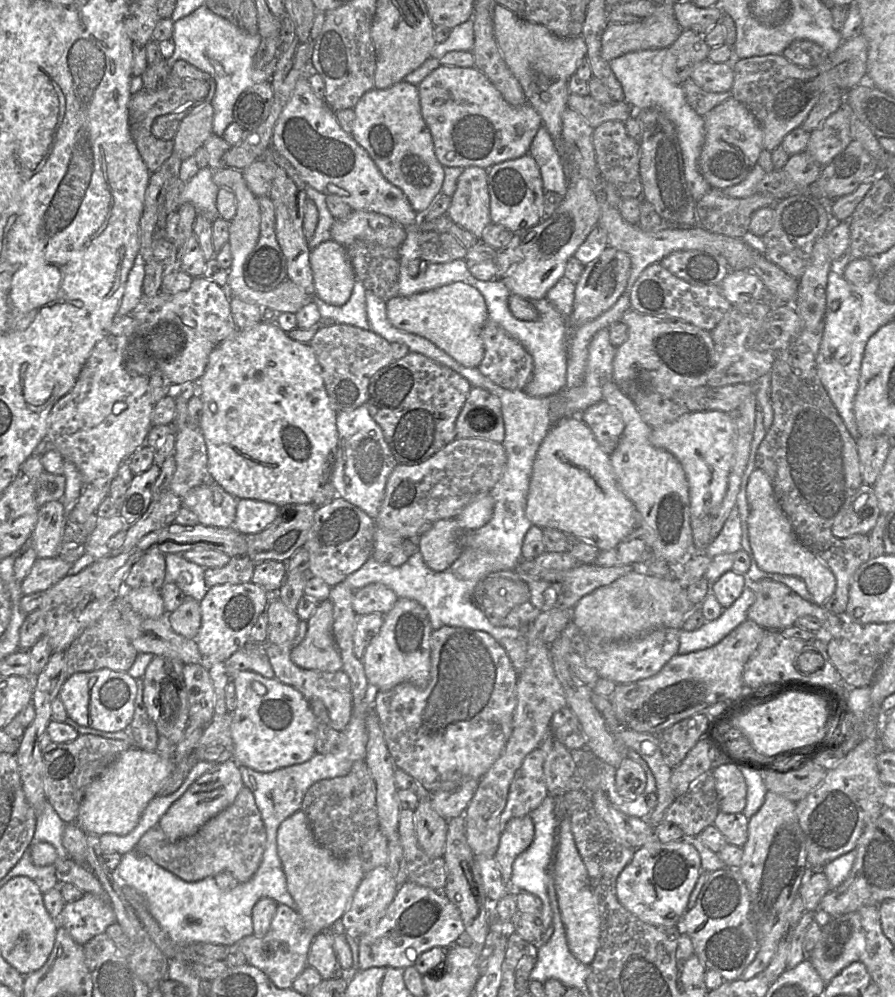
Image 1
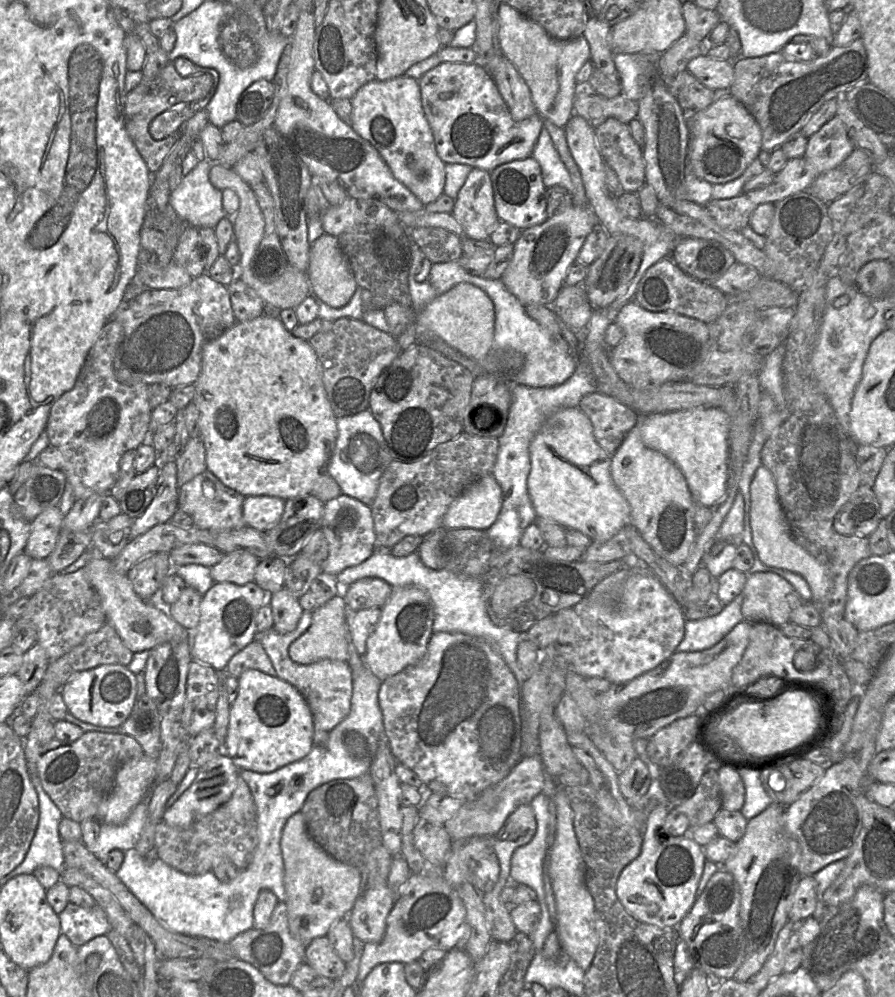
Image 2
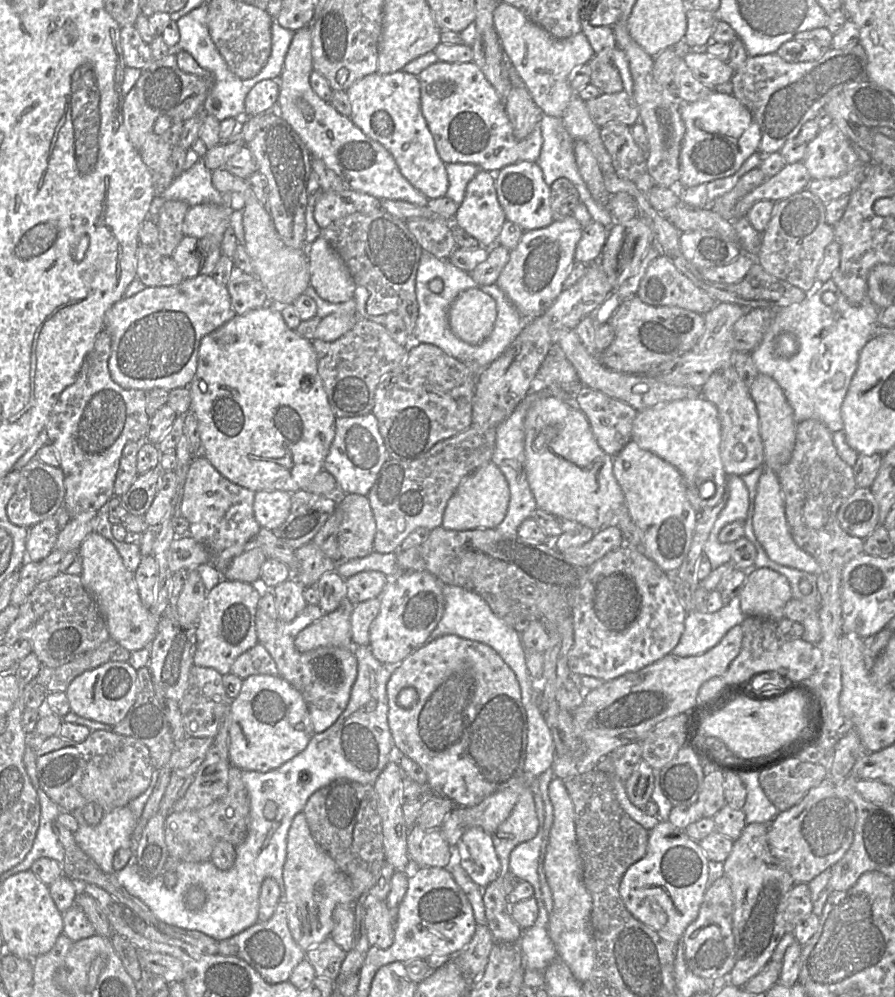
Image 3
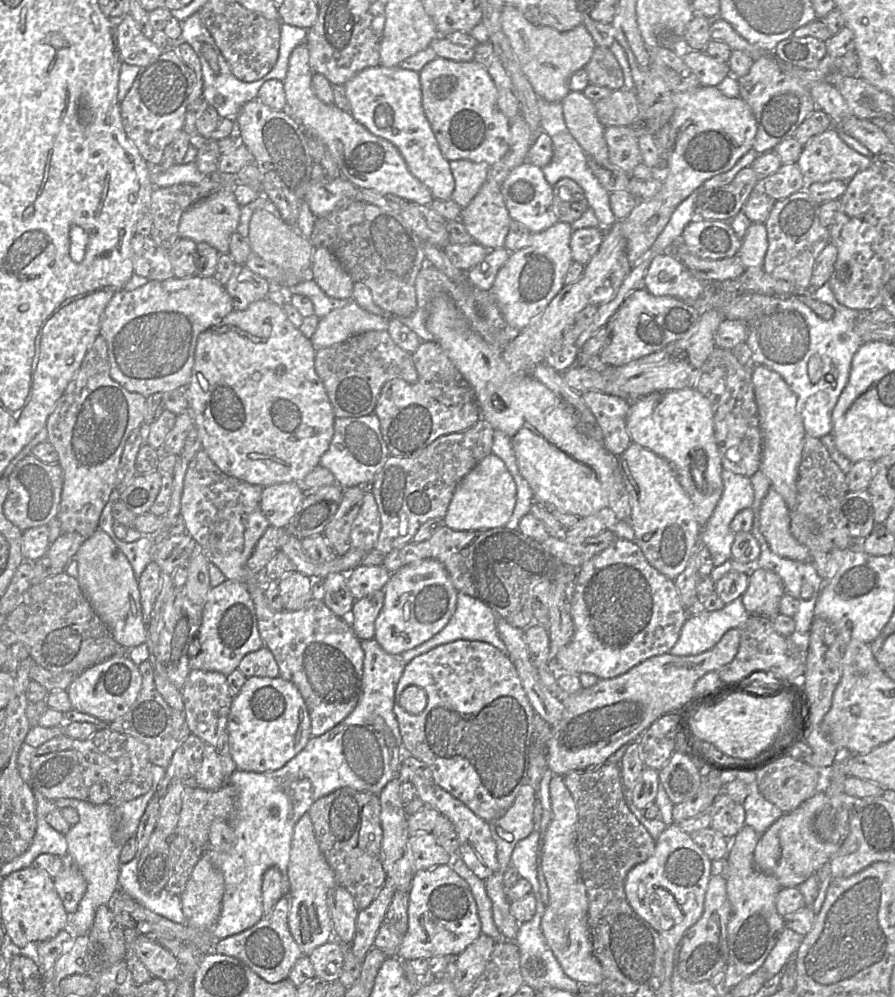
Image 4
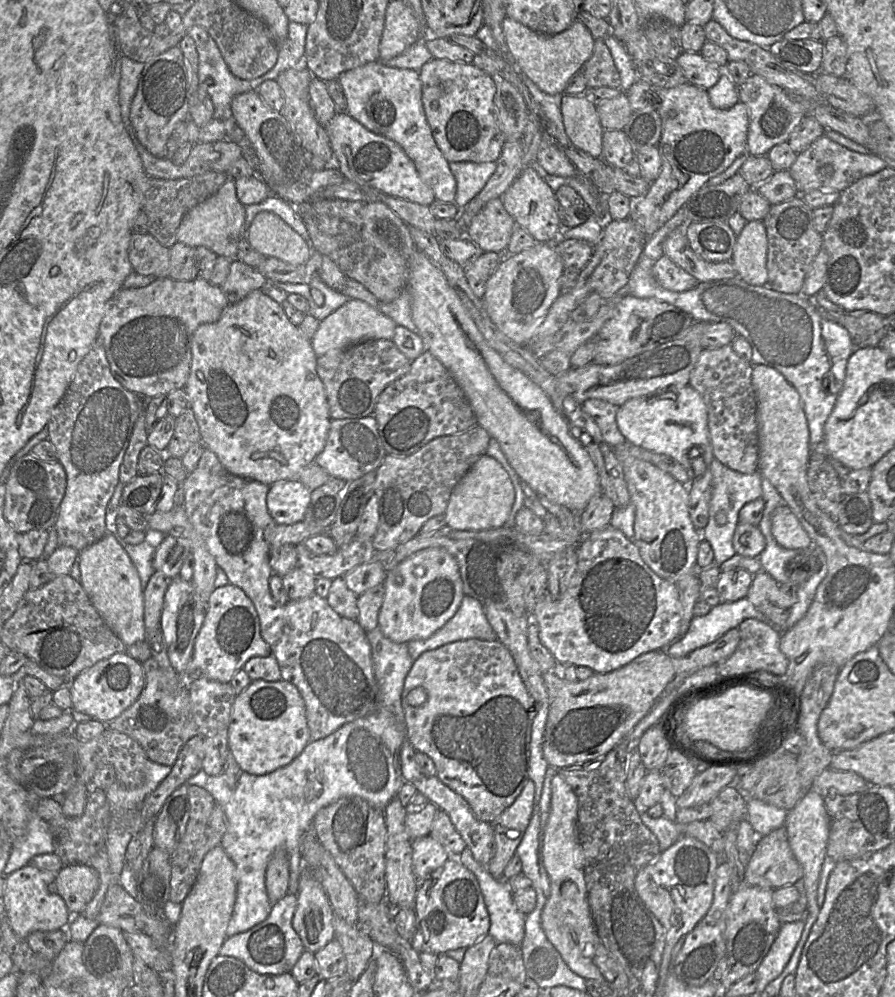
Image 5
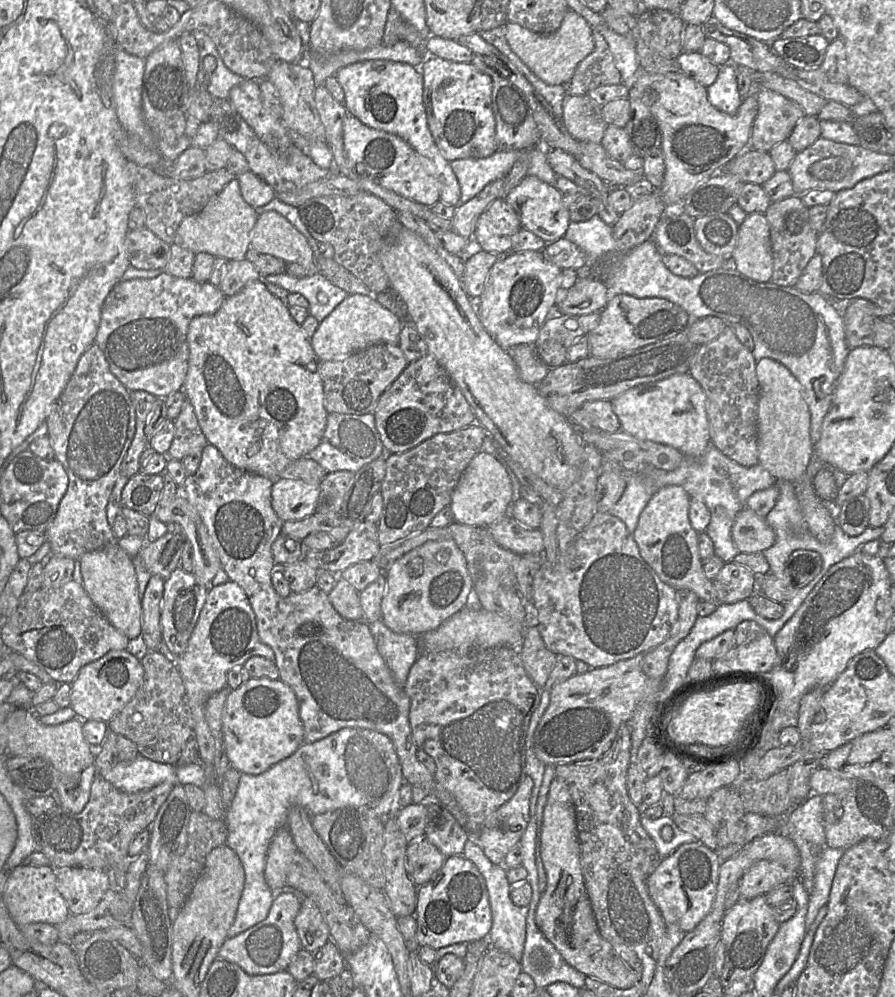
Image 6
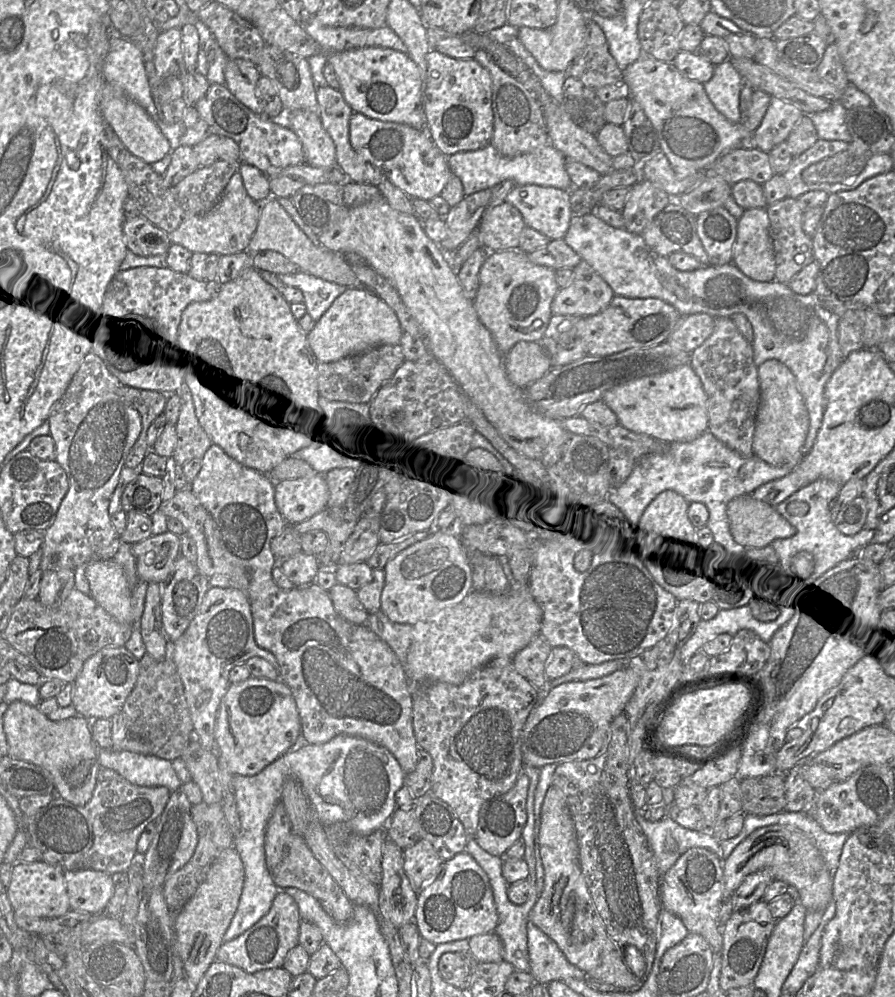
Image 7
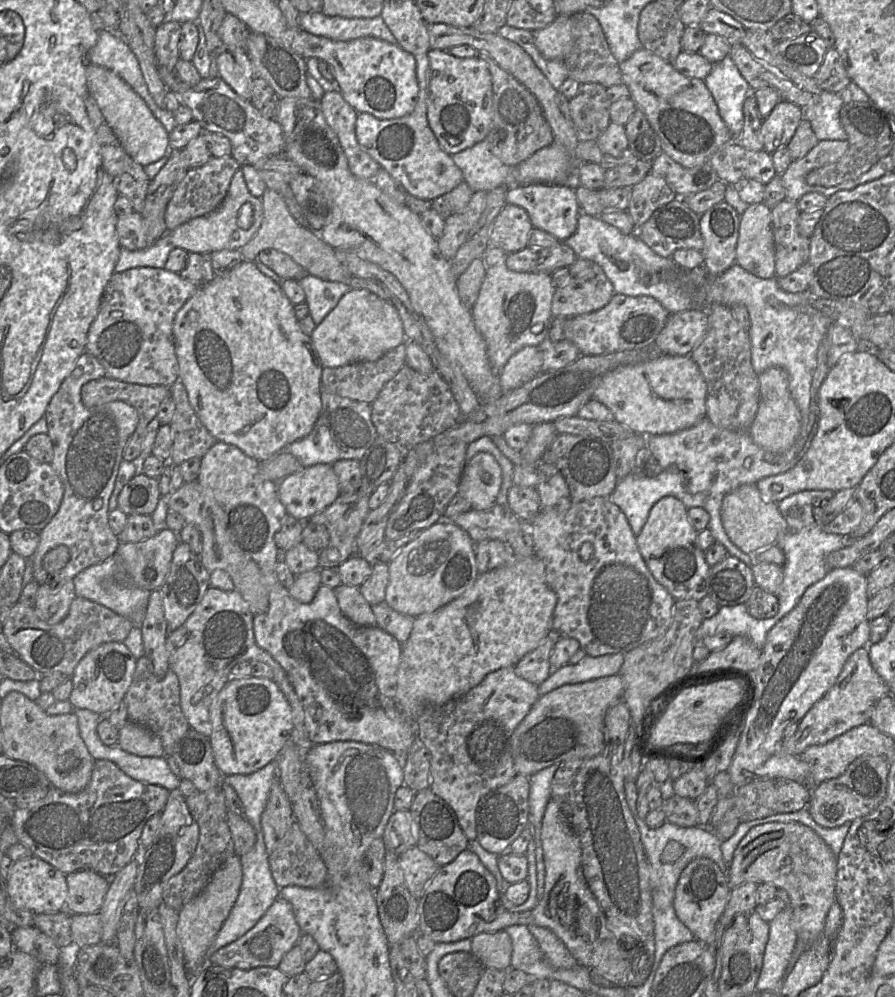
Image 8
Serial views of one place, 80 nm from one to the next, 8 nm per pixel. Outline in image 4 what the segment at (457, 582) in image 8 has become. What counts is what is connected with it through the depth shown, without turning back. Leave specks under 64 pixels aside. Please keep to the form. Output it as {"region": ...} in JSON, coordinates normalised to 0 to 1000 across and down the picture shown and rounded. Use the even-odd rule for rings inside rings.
{"region":[[[475,561],[437,575],[427,591],[429,604],[418,625],[418,641],[438,657],[448,657],[479,642],[498,628],[509,610],[512,593],[496,568],[486,561]]]}

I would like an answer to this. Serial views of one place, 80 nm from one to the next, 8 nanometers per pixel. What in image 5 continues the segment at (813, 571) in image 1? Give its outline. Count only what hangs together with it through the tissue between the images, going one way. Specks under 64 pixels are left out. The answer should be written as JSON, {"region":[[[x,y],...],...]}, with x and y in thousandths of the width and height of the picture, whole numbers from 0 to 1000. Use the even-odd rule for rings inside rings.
{"region":[[[878,506],[865,511],[861,534],[868,545],[878,551],[901,551],[906,547],[902,534]]]}

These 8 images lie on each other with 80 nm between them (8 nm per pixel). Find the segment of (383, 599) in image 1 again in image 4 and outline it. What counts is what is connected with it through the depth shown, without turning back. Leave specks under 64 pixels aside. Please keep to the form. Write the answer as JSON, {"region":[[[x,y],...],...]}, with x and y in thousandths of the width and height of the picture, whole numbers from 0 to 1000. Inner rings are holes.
{"region":[[[400,567],[387,577],[388,588],[393,598],[397,602],[401,602],[426,592],[435,582],[437,575],[427,567]]]}

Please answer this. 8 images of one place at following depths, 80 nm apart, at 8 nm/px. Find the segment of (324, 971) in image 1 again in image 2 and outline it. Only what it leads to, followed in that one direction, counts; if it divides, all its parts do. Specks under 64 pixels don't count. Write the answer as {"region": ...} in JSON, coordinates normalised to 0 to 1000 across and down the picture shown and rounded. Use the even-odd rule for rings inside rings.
{"region":[[[365,939],[350,942],[341,953],[343,965],[355,977],[371,983],[379,981],[385,973],[385,965],[378,959]]]}

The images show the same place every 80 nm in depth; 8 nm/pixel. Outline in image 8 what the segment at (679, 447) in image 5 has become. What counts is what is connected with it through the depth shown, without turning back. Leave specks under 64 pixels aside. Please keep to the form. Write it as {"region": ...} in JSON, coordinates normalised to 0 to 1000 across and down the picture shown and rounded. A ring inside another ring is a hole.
{"region":[[[740,355],[723,363],[691,368],[679,373],[667,386],[663,399],[680,409],[687,421],[708,434],[727,437],[754,434],[779,425],[789,418],[789,396],[789,383],[771,356]]]}

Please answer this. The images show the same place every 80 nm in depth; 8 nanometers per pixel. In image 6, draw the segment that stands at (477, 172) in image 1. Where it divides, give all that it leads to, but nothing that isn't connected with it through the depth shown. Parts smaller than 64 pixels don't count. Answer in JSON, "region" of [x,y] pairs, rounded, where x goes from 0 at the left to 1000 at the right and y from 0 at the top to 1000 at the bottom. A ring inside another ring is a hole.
{"region":[[[555,199],[534,219],[527,239],[531,248],[563,257],[571,253],[573,239],[581,229],[582,225],[574,210],[563,200]]]}

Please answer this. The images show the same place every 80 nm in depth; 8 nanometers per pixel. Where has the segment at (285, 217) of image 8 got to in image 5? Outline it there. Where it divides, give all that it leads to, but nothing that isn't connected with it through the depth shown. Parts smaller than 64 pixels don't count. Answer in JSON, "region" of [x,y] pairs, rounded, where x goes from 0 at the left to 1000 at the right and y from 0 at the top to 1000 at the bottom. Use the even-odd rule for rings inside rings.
{"region":[[[302,212],[289,213],[275,235],[279,246],[296,258],[307,258],[327,266],[346,258],[342,241],[313,217]]]}

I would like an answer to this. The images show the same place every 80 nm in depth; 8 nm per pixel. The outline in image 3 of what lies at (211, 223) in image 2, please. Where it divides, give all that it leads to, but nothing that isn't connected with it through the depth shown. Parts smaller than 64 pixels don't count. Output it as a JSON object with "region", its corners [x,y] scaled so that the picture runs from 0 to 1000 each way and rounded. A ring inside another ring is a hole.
{"region":[[[226,159],[194,179],[175,200],[203,202],[212,208],[227,204],[253,206],[253,197],[238,187],[237,172],[229,166]]]}

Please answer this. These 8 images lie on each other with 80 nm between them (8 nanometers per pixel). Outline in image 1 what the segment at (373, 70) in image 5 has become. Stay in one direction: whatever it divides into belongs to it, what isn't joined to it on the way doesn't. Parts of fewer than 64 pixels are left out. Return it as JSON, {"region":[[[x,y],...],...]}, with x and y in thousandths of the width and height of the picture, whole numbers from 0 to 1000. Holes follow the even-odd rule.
{"region":[[[450,80],[432,89],[416,88],[401,99],[396,113],[396,140],[410,151],[427,176],[450,192],[463,212],[473,215],[493,195],[496,168],[486,155],[482,133],[472,117],[467,87]]]}

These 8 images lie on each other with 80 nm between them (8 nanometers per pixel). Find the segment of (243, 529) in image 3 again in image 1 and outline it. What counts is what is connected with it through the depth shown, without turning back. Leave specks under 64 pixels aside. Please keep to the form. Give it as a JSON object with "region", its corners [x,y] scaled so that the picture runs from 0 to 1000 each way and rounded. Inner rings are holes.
{"region":[[[239,482],[215,489],[202,503],[220,517],[223,526],[254,530],[260,528],[266,502]]]}

